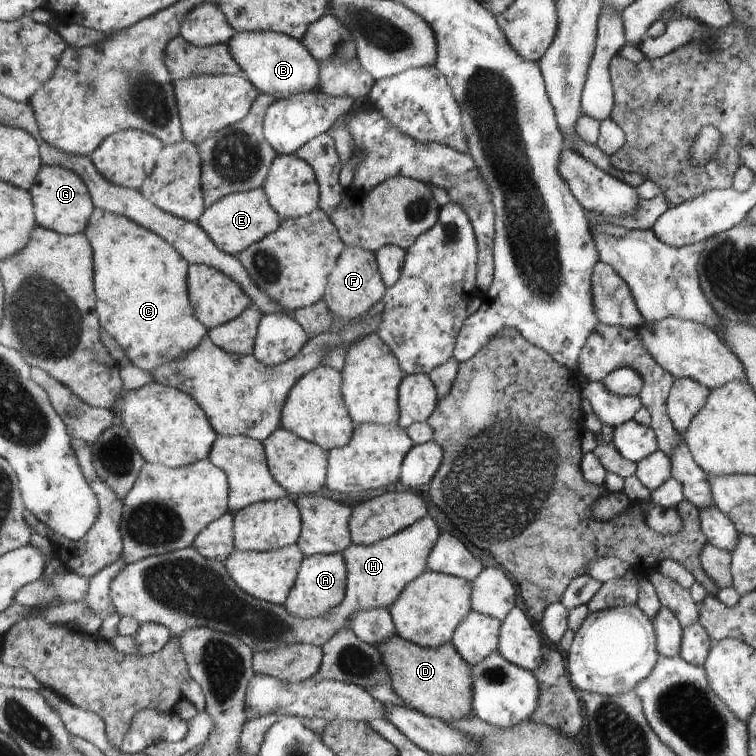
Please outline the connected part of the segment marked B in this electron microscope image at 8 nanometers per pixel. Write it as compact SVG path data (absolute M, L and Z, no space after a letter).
M252 31L236 33L232 40L228 42L233 58L236 58L237 64L246 72L246 76L261 93L267 93L271 96L276 96L278 99L286 99L293 96L295 93L317 91L322 92L318 88L320 83L320 72L322 64L312 52L297 38L288 36L281 32L269 31Z

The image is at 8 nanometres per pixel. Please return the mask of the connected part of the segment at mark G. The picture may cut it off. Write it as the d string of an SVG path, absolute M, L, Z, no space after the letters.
M44 165L37 174L36 184L29 191L35 204L37 223L61 235L85 232L96 210L88 185L79 173L64 166Z

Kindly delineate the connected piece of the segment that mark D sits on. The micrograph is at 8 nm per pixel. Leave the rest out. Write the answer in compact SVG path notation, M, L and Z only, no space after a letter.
M397 635L375 648L383 654L383 664L391 672L392 688L410 708L445 723L474 715L471 664L463 659L452 643L435 650L423 648Z

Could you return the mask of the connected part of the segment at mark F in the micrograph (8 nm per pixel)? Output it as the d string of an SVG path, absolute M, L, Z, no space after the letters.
M346 245L336 269L332 272L331 284L323 301L326 302L331 312L349 321L368 313L372 306L383 300L387 291L388 287L378 267L377 255L363 247Z

